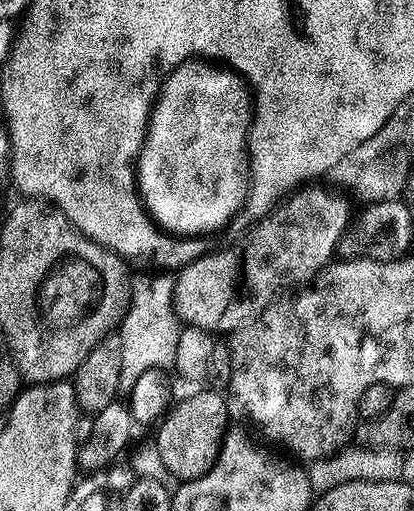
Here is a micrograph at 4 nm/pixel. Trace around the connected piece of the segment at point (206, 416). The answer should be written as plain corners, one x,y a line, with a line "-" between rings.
199,388
196,394
174,403
158,423
153,445
161,452
161,460
169,472
180,480
205,476
213,468
229,429
227,398
218,390

